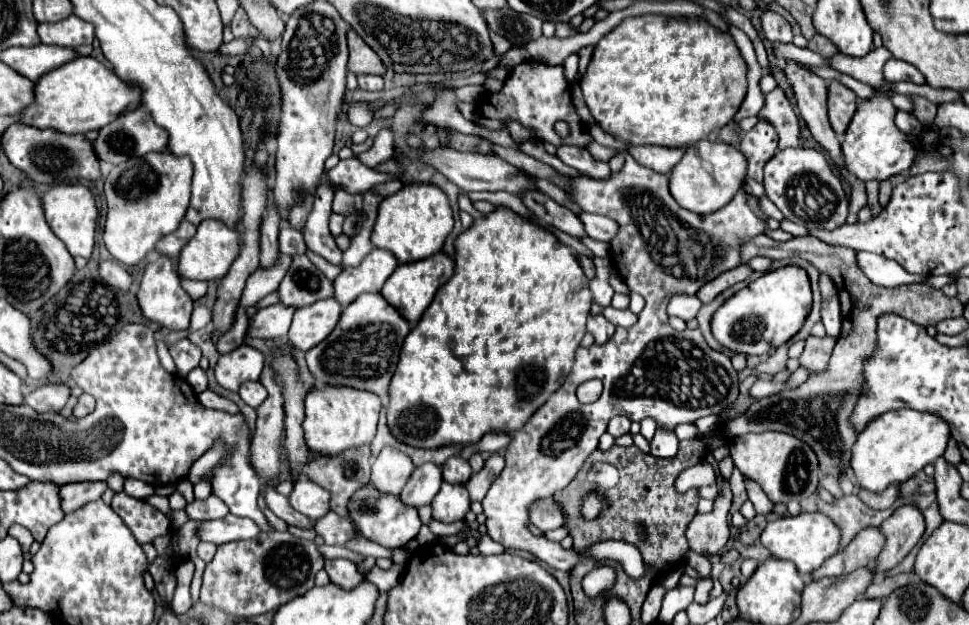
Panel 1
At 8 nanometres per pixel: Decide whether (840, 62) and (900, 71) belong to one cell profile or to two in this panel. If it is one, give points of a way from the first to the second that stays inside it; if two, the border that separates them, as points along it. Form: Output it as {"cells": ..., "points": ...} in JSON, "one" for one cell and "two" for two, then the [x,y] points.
{"cells":"two","points":[[888,84],[886,82],[885,76],[883,75],[883,67],[892,56]]}

